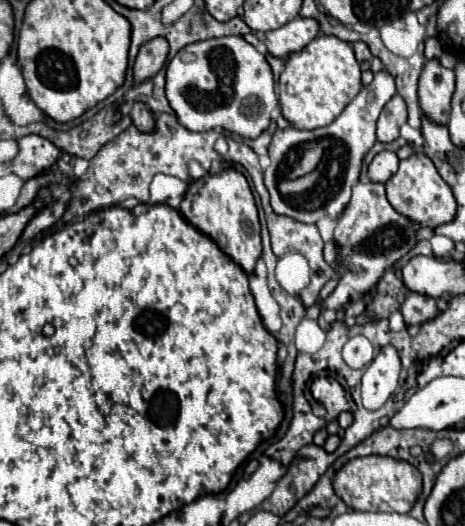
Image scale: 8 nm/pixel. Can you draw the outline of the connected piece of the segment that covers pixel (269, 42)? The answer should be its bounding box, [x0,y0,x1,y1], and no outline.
[262,16,318,60]

